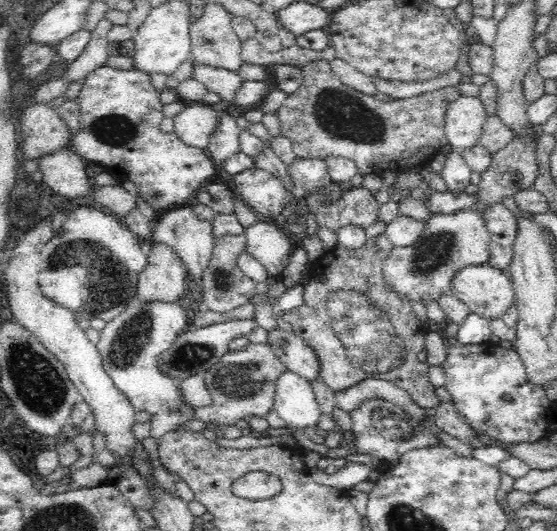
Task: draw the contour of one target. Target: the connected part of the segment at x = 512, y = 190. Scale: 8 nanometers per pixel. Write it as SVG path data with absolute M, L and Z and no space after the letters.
M534 125L531 136L527 136L527 138L514 136L505 148L492 153L491 164L485 172L480 173L481 180L477 185L478 191L474 194L480 204L501 203L505 196L513 196L518 190L533 187L535 178L537 178L536 140L541 134L541 125Z

